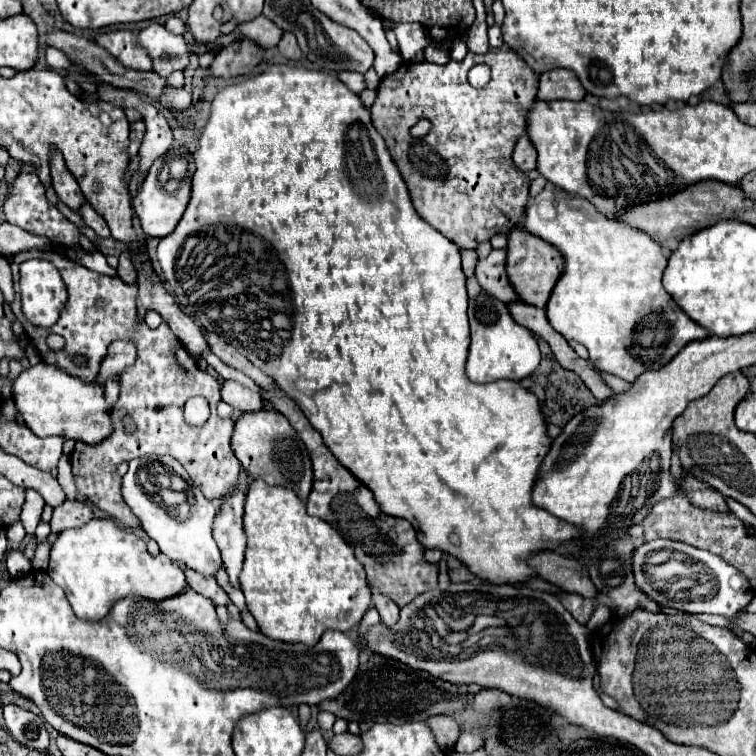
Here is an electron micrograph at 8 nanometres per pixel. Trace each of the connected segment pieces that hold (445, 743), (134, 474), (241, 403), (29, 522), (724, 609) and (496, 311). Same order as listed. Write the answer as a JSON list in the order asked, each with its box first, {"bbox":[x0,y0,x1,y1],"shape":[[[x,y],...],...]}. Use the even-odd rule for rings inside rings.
[{"bbox":[427,715,461,755],"shape":[[[435,715],[435,717],[429,717],[427,723],[429,723],[429,729],[435,735],[435,741],[437,741],[439,749],[445,755],[451,755],[453,747],[455,747],[455,741],[457,741],[457,737],[461,733],[459,725],[455,723],[455,719],[453,717],[445,717],[445,715]]]},{"bbox":[121,457,221,577],"shape":[[[141,457],[141,459],[133,459],[129,463],[129,471],[123,477],[123,485],[121,485],[121,493],[125,503],[129,505],[129,509],[133,511],[133,515],[137,515],[137,519],[141,521],[143,531],[159,545],[161,553],[165,553],[171,561],[175,563],[183,563],[189,569],[209,577],[215,575],[217,569],[221,567],[221,553],[219,547],[213,539],[213,519],[215,519],[215,507],[209,499],[205,499],[205,495],[201,493],[201,489],[197,489],[187,471],[179,469],[177,459],[173,457]],[[159,461],[161,465],[169,467],[173,473],[179,473],[187,483],[189,489],[183,491],[181,499],[163,499],[159,495],[159,487],[157,487],[157,471],[153,467],[153,463]]]},{"bbox":[221,379,263,411],"shape":[[[231,379],[221,383],[221,397],[235,411],[257,411],[263,407],[263,399],[259,393],[255,393]]]},{"bbox":[21,491,45,535],"shape":[[[27,491],[23,511],[21,511],[21,523],[23,523],[25,531],[27,531],[27,535],[35,533],[35,527],[39,525],[41,513],[43,513],[43,507],[45,507],[43,497],[35,497],[35,495],[37,495],[35,491]]]},{"bbox":[633,539,755,619],"shape":[[[655,539],[645,545],[641,545],[635,555],[633,555],[633,573],[635,573],[635,583],[639,585],[641,591],[645,591],[651,599],[655,599],[663,607],[673,607],[685,613],[713,613],[713,615],[723,615],[727,619],[737,617],[739,613],[745,611],[745,607],[753,601],[755,593],[749,589],[749,581],[745,581],[745,575],[739,569],[733,569],[725,559],[701,551],[697,547],[677,543],[671,539]],[[651,549],[671,549],[671,551],[681,551],[693,559],[693,565],[699,565],[693,569],[691,577],[659,577],[655,571],[651,571],[649,565],[649,555]]]},{"bbox":[467,291,541,383],"shape":[[[481,291],[477,299],[469,299],[469,323],[471,323],[471,347],[467,359],[467,375],[475,383],[489,383],[499,379],[521,381],[529,377],[541,359],[535,335],[517,325],[509,317],[509,307],[503,301],[497,301],[489,293]]]}]

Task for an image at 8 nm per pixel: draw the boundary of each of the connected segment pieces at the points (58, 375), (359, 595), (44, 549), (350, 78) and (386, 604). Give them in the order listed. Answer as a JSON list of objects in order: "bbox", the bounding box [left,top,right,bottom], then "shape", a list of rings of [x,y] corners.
[{"bbox":[13,363,113,445],"shape":[[[39,363],[25,369],[13,381],[13,399],[23,421],[37,437],[59,435],[73,441],[83,441],[87,445],[97,445],[105,441],[109,433],[113,433],[113,407],[109,407],[105,401],[105,387],[97,385],[95,381],[81,381],[57,365]]]},{"bbox":[239,479,371,647],"shape":[[[255,479],[247,491],[243,525],[247,551],[239,585],[261,633],[311,647],[327,629],[347,633],[359,625],[371,607],[365,569],[327,521],[307,515],[305,503],[293,491]]]},{"bbox":[31,541,52,571],"shape":[[[45,541],[36,546],[33,561],[31,562],[34,571],[47,571],[52,545]]]},{"bbox":[339,73,365,93],"shape":[[[341,73],[339,79],[341,79],[353,93],[361,93],[361,91],[365,89],[363,75],[359,75],[359,73]]]},{"bbox":[373,591,399,627],"shape":[[[373,591],[373,605],[377,607],[379,615],[381,615],[381,621],[385,627],[393,627],[399,619],[399,607],[393,599],[385,597],[385,593],[381,591]]]}]

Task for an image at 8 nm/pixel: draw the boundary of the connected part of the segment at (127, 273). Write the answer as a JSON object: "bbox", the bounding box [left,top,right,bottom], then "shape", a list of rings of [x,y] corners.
{"bbox":[117,255,137,283],"shape":[[[119,255],[119,267],[117,267],[117,271],[119,271],[121,281],[125,281],[125,283],[135,283],[137,273],[133,271],[131,257],[129,257],[129,255]]]}

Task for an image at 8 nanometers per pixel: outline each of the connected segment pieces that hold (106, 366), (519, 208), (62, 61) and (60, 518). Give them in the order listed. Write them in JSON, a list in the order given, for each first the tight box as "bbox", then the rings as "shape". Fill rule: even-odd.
[{"bbox":[97,339,137,383],"shape":[[[117,339],[109,345],[107,357],[101,365],[101,373],[97,375],[97,383],[105,383],[113,375],[121,375],[127,367],[135,363],[137,347],[129,339]]]},{"bbox":[371,51,539,249],"shape":[[[489,51],[485,55],[469,53],[465,61],[451,61],[447,65],[403,63],[399,71],[381,79],[377,99],[371,105],[373,127],[385,139],[387,149],[407,183],[413,207],[419,217],[431,227],[441,231],[447,239],[457,243],[461,249],[475,249],[479,243],[489,241],[495,233],[509,233],[525,213],[529,199],[529,177],[519,171],[511,159],[517,139],[527,129],[527,111],[535,103],[539,79],[533,69],[513,51]],[[473,63],[491,67],[491,81],[483,89],[473,89],[467,81],[467,73]],[[419,119],[429,119],[431,129],[421,139],[413,139],[409,133]]]},{"bbox":[45,47,73,69],"shape":[[[47,47],[45,59],[47,59],[47,63],[49,63],[51,69],[67,69],[67,67],[73,65],[73,61],[63,51],[59,51],[55,47]]]},{"bbox":[51,501,93,535],"shape":[[[65,501],[63,505],[55,507],[53,511],[53,519],[51,519],[51,531],[57,535],[63,529],[69,527],[81,527],[85,525],[89,519],[93,519],[93,511],[87,503],[83,501]]]}]

